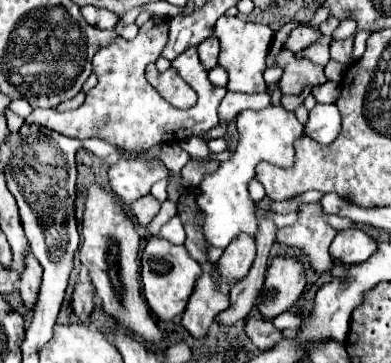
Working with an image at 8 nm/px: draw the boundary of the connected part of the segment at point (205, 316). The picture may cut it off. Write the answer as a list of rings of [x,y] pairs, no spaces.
[[[206,270],[190,296],[186,312],[182,314],[182,326],[194,336],[204,338],[208,334],[210,324],[216,320],[220,312],[228,308],[228,296],[222,294],[214,276]]]

